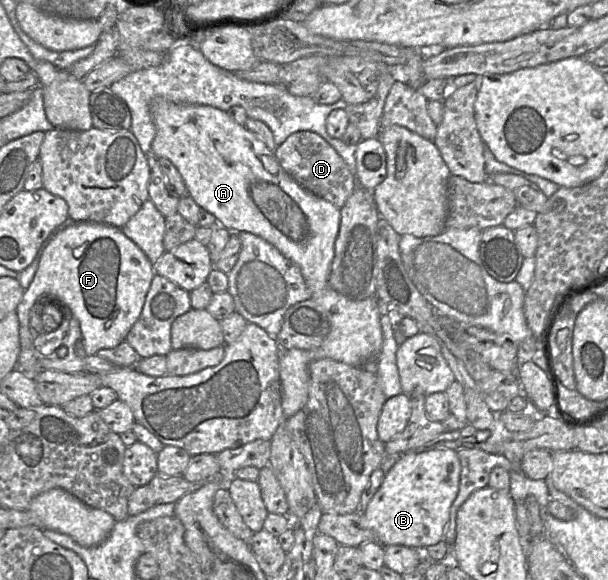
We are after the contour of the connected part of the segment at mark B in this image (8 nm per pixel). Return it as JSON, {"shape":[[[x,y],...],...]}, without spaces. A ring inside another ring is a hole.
{"shape":[[[434,449],[427,451],[409,451],[385,474],[383,482],[367,508],[362,512],[375,534],[375,541],[381,545],[403,545],[425,551],[425,548],[435,545],[444,538],[450,518],[450,508],[455,500],[460,482],[461,465],[454,449]]]}

